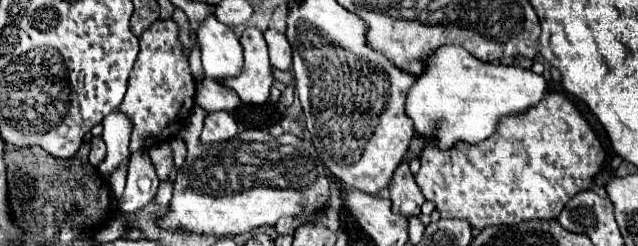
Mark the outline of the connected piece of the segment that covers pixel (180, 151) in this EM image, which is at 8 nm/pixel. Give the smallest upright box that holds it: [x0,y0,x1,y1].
[169,134,187,169]

